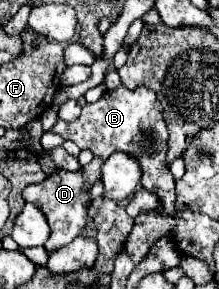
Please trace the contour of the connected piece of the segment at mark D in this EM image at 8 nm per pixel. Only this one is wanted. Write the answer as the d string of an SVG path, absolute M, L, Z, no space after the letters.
M92 160L88 166L80 168L78 172L68 172L68 170L56 170L52 176L48 176L44 182L38 184L28 184L22 192L22 198L26 202L36 204L44 214L50 224L50 238L44 248L48 252L68 244L76 236L82 234L86 222L88 222L88 206L90 206L90 190L96 182L102 178L102 160Z

